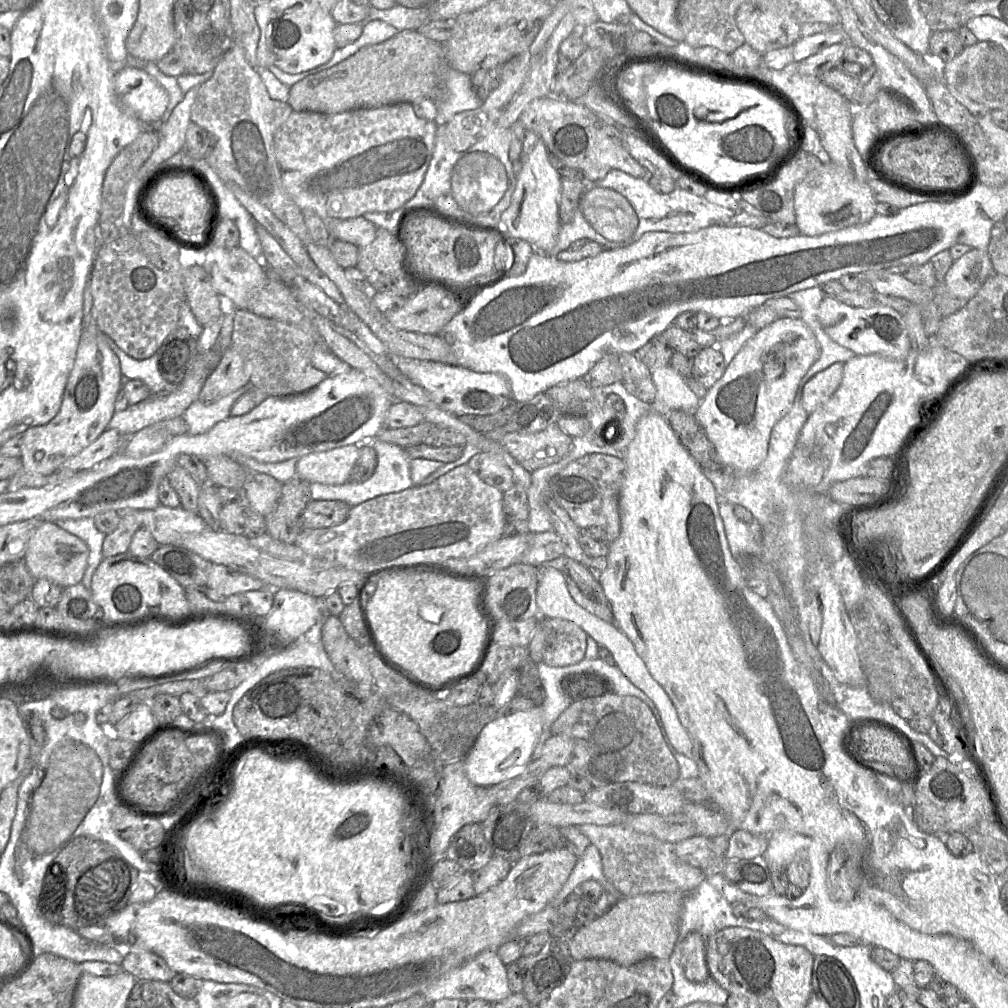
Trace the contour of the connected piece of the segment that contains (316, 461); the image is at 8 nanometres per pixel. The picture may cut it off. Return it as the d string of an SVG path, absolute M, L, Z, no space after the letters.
M366 441L304 455L296 464L296 476L309 483L344 484L359 458L362 446L366 446Z

